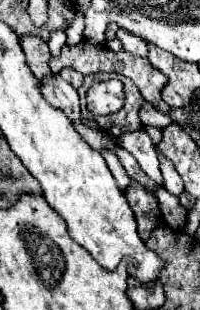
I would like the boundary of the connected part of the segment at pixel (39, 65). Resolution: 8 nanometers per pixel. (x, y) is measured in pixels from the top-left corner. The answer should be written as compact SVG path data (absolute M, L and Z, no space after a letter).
M22 35L20 41L22 41L24 55L26 55L26 63L32 69L32 73L36 77L40 77L40 79L46 77L46 75L50 75L52 73L50 67L48 67L48 55L50 55L50 51L48 51L46 41L40 39L40 37L36 37L36 35Z

